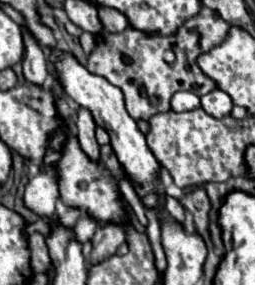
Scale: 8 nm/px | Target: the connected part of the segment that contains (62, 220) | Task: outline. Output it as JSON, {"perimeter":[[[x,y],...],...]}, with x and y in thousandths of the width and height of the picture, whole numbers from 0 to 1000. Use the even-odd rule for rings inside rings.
{"perimeter":[[[231,712],[231,740],[224,740],[231,786],[251,793],[255,804],[271,804],[271,796],[286,796],[302,782],[302,768],[310,768],[310,740],[302,733],[278,733],[278,726],[255,726],[255,719]]]}

